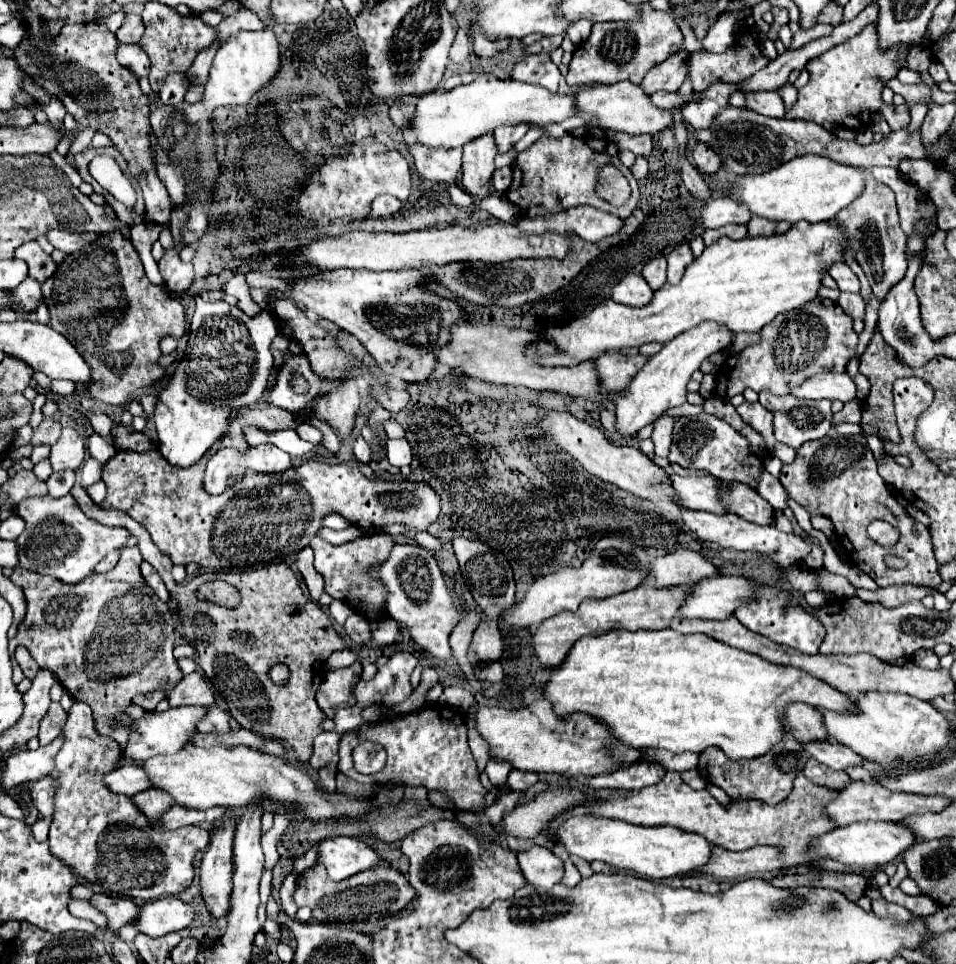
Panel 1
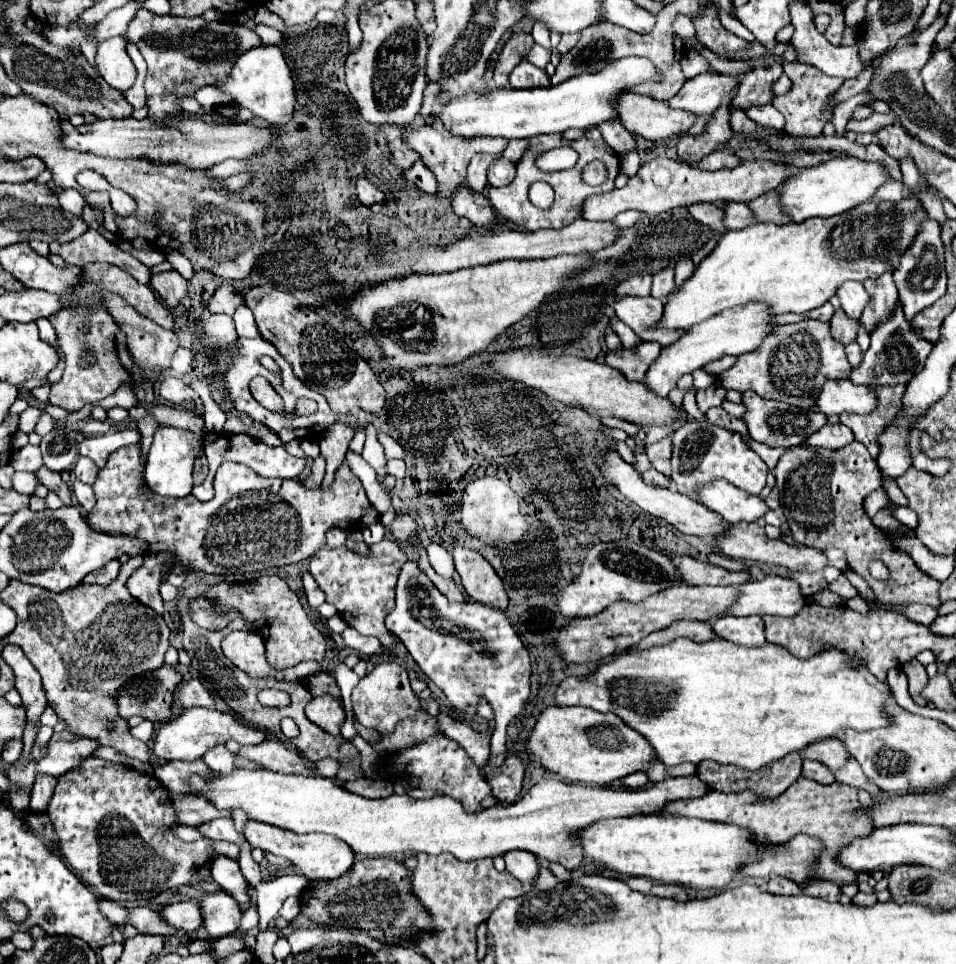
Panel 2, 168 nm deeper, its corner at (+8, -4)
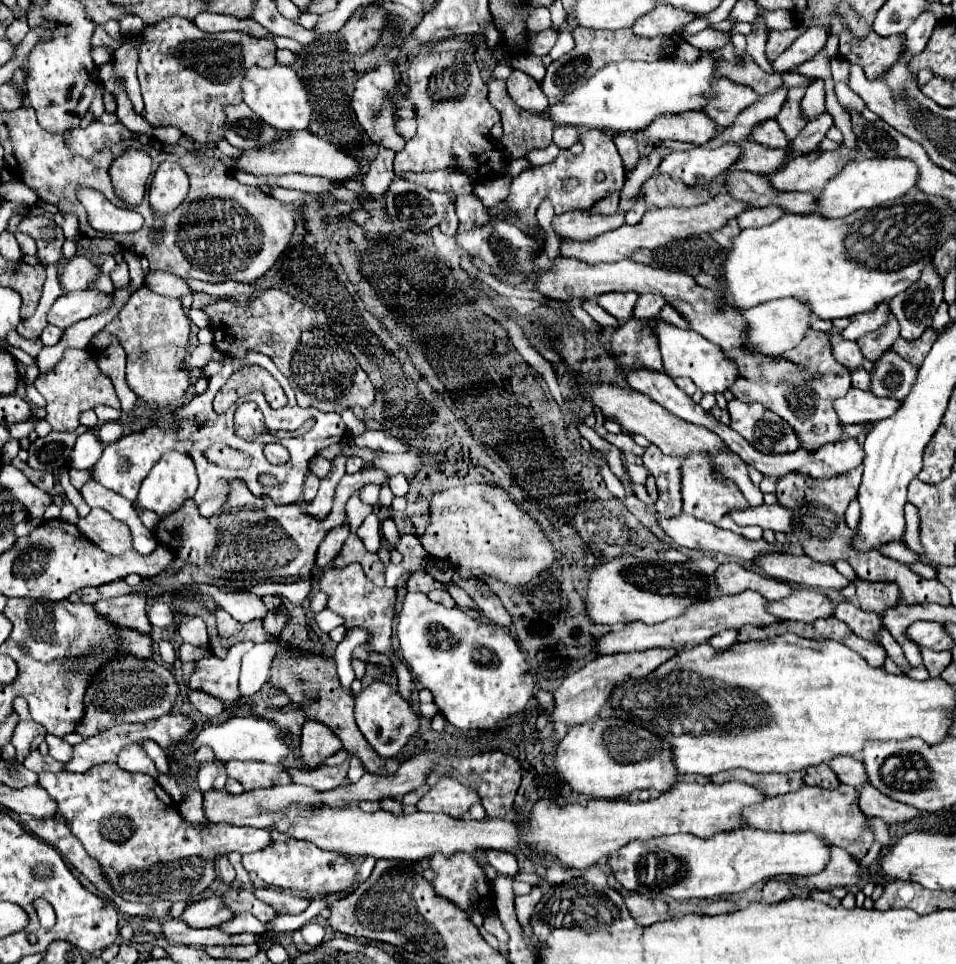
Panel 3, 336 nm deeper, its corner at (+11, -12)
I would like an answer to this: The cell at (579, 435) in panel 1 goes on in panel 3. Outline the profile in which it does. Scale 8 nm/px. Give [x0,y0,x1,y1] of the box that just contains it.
[659,513,781,563]

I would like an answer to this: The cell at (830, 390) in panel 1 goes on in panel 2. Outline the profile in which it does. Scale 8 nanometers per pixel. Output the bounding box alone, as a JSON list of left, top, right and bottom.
[816,379,876,415]

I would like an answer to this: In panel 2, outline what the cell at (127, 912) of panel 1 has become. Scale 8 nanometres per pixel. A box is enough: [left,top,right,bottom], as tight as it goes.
[124,907,184,935]

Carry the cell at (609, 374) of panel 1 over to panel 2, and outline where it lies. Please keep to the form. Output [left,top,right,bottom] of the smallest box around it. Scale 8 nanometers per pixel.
[606,343,660,381]

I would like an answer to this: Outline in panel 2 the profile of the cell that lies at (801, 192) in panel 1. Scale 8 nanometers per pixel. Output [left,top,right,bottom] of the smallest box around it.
[778,157,888,223]

